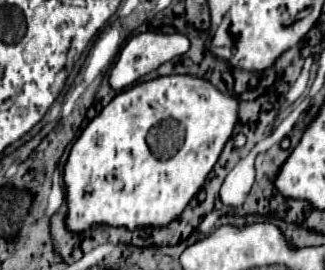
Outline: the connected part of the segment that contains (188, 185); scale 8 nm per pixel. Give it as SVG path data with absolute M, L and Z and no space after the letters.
M170 74L122 90L84 128L66 160L64 182L68 190L68 228L72 232L82 232L94 224L108 224L134 230L170 224L182 214L204 184L224 144L230 140L236 122L238 98L214 90L214 84L198 76Z

